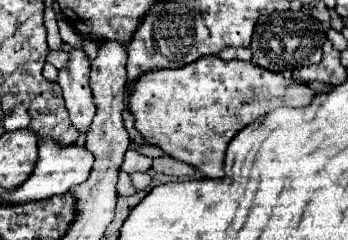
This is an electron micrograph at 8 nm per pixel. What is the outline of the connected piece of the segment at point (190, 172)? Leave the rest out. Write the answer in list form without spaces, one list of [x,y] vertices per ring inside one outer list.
[[[164,156],[164,158],[156,158],[154,160],[154,170],[160,172],[160,174],[168,174],[168,176],[178,176],[178,178],[184,178],[184,176],[194,176],[196,174],[196,168],[176,160],[176,158],[170,158],[170,156]]]

